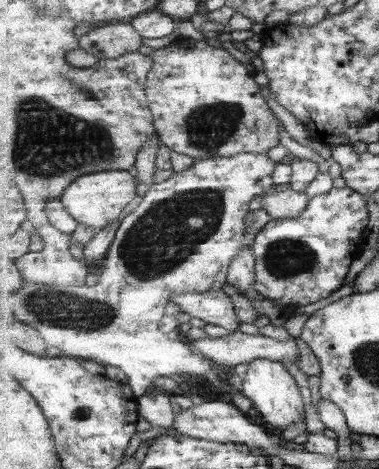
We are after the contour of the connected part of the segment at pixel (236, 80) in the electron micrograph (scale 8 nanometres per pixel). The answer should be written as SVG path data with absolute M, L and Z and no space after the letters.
M179 37L176 41L171 43L165 48L154 50L151 53L154 60L152 71L149 73L149 80L146 82L145 90L147 91L147 97L150 101L150 110L154 115L154 123L157 127L157 133L160 139L163 140L168 147L171 147L174 151L182 153L182 155L189 155L195 160L198 159L212 159L213 157L232 157L240 155L241 153L268 153L272 147L280 145L280 123L278 119L274 117L272 109L268 107L266 99L262 97L260 93L260 87L258 83L254 81L254 73L246 69L246 64L236 60L226 49L216 49L212 45L207 45L204 41L196 42L185 37Z

